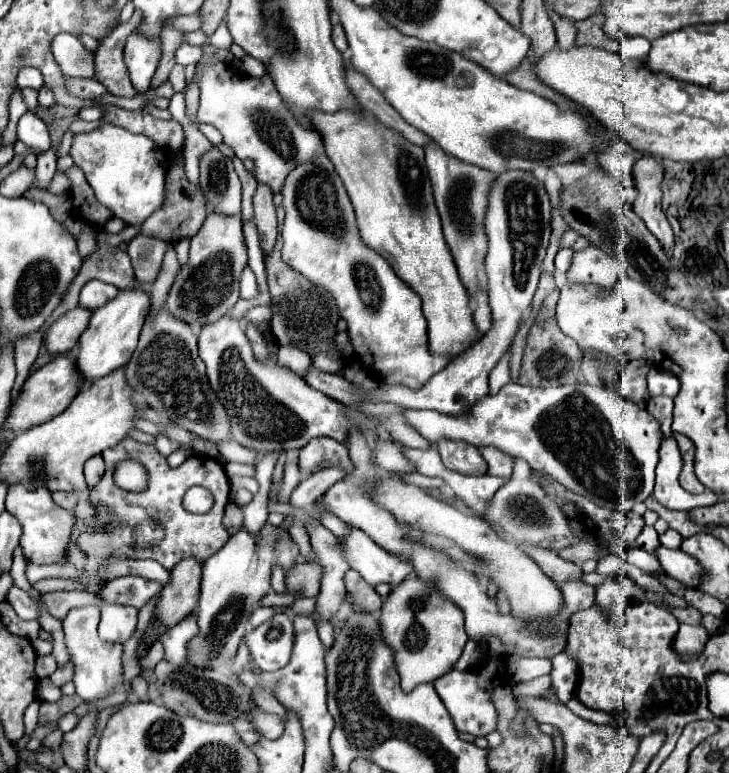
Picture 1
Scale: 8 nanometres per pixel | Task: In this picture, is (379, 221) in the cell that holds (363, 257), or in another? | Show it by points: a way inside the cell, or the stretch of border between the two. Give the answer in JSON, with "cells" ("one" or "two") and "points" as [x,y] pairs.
{"cells":"two","points":[[342,182],[354,207],[356,224],[362,242],[368,248],[375,250],[380,256],[383,256],[396,273],[396,276],[409,287]]}

